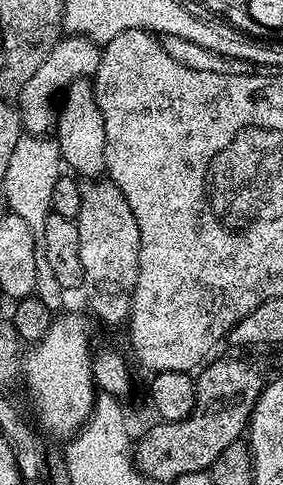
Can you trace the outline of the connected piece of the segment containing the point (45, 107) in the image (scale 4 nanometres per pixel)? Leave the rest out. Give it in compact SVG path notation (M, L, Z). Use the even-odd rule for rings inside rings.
M79 35L62 37L51 49L45 63L26 81L25 88L19 94L18 108L20 122L24 131L30 135L48 135L56 123L55 94L62 93L68 85L77 79L92 77L99 67L100 49L94 42Z

